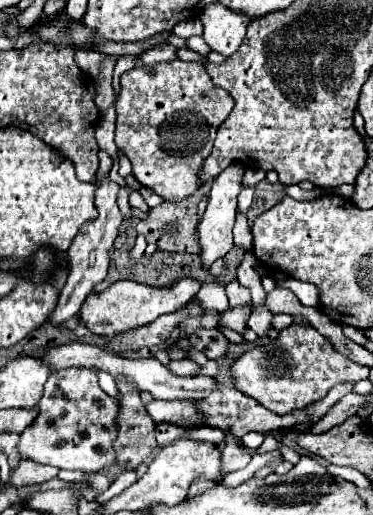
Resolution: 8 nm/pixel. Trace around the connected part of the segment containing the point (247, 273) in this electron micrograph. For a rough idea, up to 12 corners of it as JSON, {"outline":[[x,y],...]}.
{"outline":[[244,253],[238,281],[250,289],[252,301],[262,303],[266,291],[252,269],[252,253]]}

